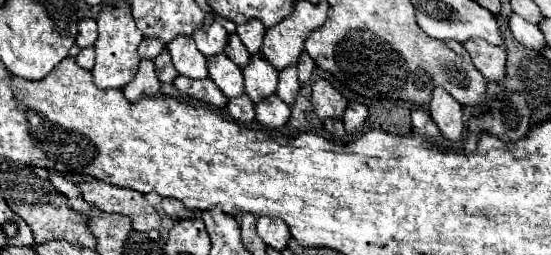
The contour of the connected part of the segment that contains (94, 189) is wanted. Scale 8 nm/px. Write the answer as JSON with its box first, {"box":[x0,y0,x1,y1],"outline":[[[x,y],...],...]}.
{"box":[78,180,160,232],"outline":[[[86,180],[78,186],[86,202],[98,206],[104,212],[118,212],[130,216],[134,230],[148,232],[152,228],[160,228],[160,214],[154,206],[146,202],[146,198],[140,192],[110,186],[98,180]]]}

